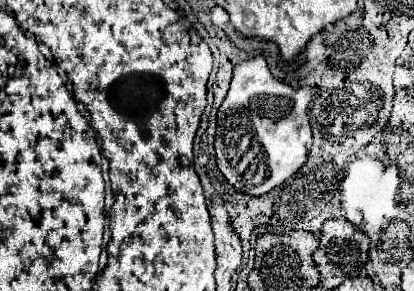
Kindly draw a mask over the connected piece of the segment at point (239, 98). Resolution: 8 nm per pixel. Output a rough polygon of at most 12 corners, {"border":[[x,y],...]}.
{"border":[[263,55],[235,65],[217,111],[219,171],[265,195],[311,149],[311,87]]}

